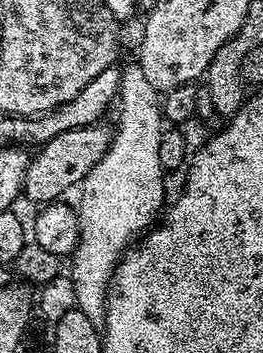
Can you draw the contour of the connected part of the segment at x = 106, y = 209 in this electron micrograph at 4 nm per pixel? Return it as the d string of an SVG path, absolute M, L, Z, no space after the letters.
M133 60L122 67L117 97L118 103L121 102L117 130L115 126L108 151L104 154L103 159L91 168L79 187L81 194L79 204L76 203L75 209L80 234L76 248L69 256L71 268L68 267L67 273L72 282L73 301L76 309L83 312L87 316L87 320L90 320L91 326L100 333L104 333L106 328L106 300L113 271L132 242L152 227L167 200L167 197L165 198L167 174L159 159L159 143L165 129L160 99L159 91L148 83L140 61Z

